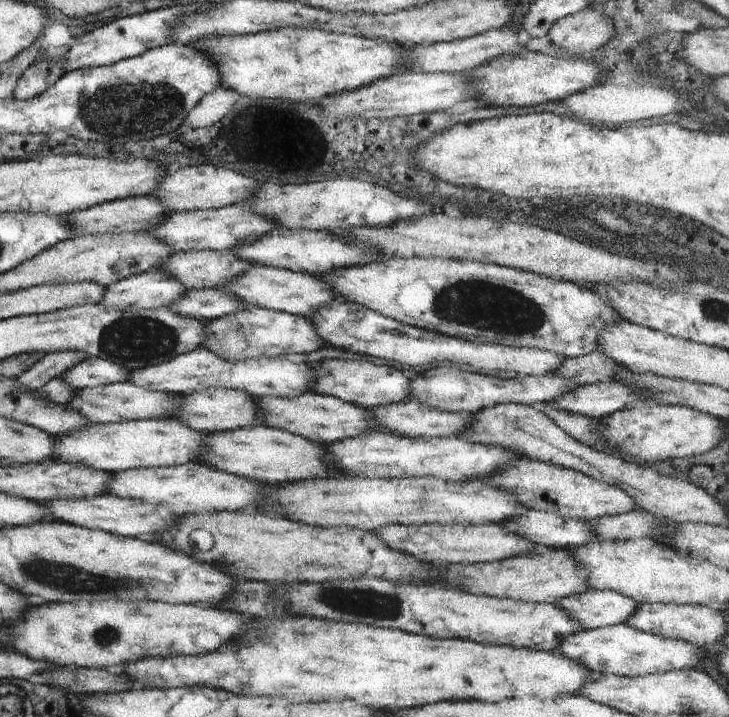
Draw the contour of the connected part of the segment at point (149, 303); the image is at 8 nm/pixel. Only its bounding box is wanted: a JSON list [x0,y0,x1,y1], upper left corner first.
[100,269,185,311]

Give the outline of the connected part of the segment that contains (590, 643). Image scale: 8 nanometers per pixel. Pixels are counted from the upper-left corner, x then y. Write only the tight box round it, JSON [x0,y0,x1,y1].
[560,623,706,677]

